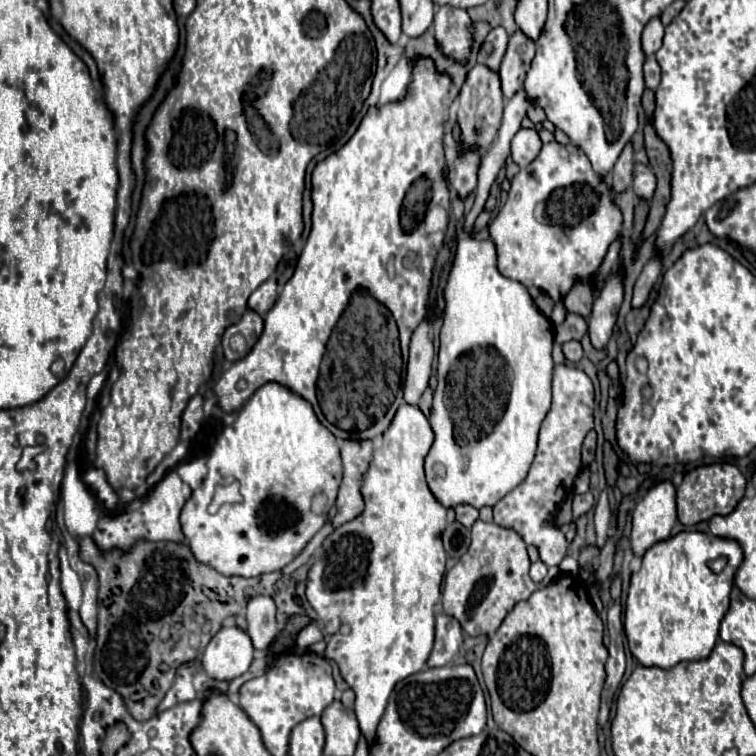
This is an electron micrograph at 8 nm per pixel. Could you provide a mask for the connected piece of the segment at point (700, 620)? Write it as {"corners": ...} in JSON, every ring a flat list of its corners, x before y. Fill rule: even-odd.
{"corners":[[682,531,668,541,660,541,652,545,646,555,642,557,642,567,638,573,632,575,632,583,628,589,628,599,624,607,624,634,626,636,630,653,638,659,644,667,662,667,670,669,682,661,698,661,706,659,716,641,718,641,718,625,730,607,730,589,732,589,732,575,736,567,742,561,742,549,732,539,714,537,708,533,698,531],[718,557,726,557,724,571,728,579,720,577,720,573,714,573,710,569,710,563]]}

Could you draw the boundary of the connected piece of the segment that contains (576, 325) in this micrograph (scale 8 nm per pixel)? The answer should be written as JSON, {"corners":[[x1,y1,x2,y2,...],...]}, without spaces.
{"corners":[[568,313,566,319,564,319,564,323,558,325,556,331,554,331,556,333,556,341,558,343,566,343,566,341,572,341,572,339,580,341,584,337,586,329,588,329,588,323,586,323,584,317]]}

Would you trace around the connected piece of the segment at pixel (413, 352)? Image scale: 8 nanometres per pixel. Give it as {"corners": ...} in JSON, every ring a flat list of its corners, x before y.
{"corners":[[424,319,414,329,410,341,410,359,408,359,406,389,404,389,406,403,416,405,424,389,428,387,432,373,432,359,434,359,434,345,430,337,430,319]]}

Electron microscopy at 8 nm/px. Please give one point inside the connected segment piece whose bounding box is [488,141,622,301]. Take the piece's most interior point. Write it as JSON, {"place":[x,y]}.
{"place":[554,258]}

